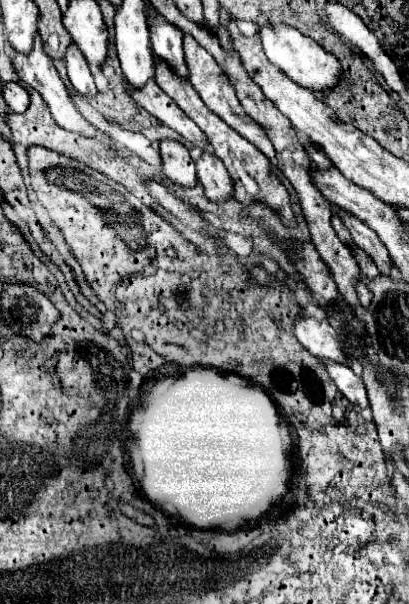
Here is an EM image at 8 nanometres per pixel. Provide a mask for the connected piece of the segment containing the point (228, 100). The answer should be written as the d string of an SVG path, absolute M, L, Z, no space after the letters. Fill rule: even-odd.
M187 34L185 40L183 40L183 50L185 50L185 56L187 56L187 66L191 68L191 80L189 80L189 82L191 82L193 88L199 92L201 100L203 100L223 122L227 122L235 132L239 132L243 138L247 138L251 144L255 144L255 148L261 150L269 160L273 160L273 144L271 144L271 140L267 140L267 138L263 136L263 130L259 128L259 124L255 124L255 122L243 112L243 106L241 106L239 100L237 100L237 92L235 92L233 84L229 82L229 76L227 76L225 70L217 64L217 60L215 60L205 48L201 48L189 34Z

